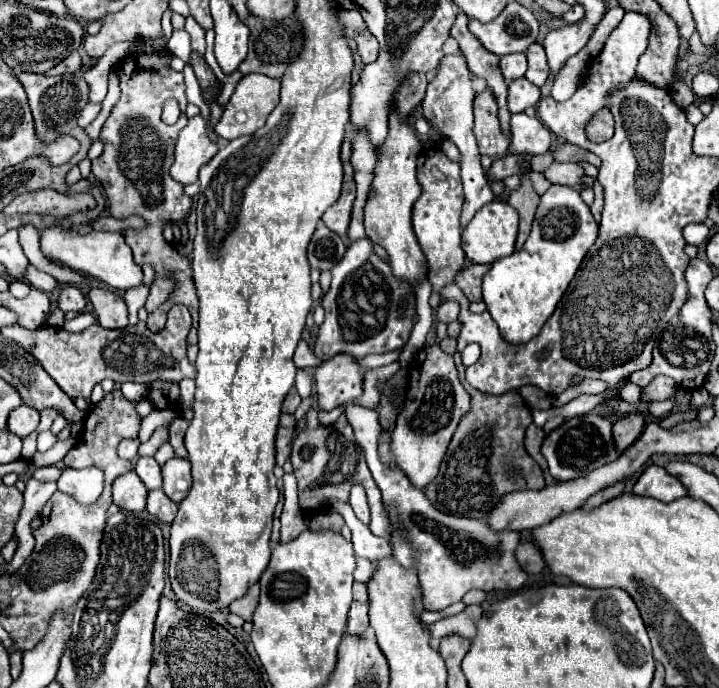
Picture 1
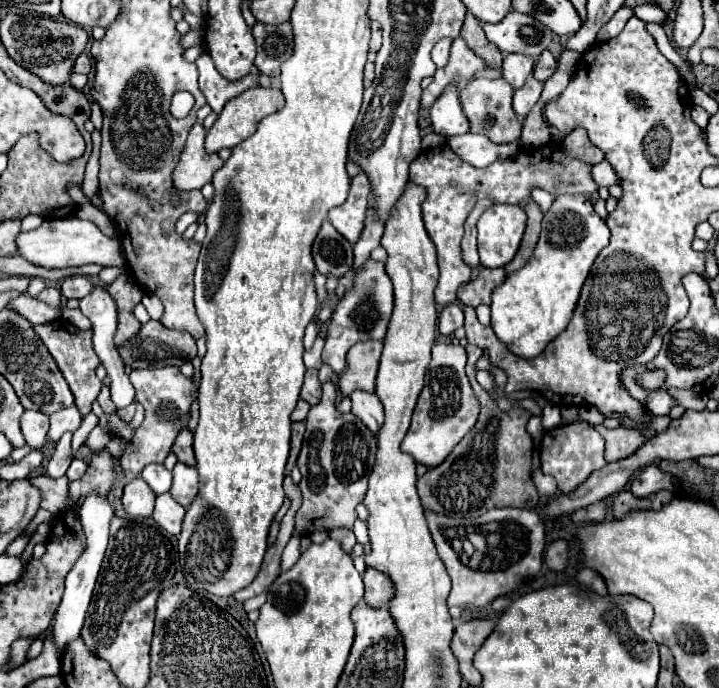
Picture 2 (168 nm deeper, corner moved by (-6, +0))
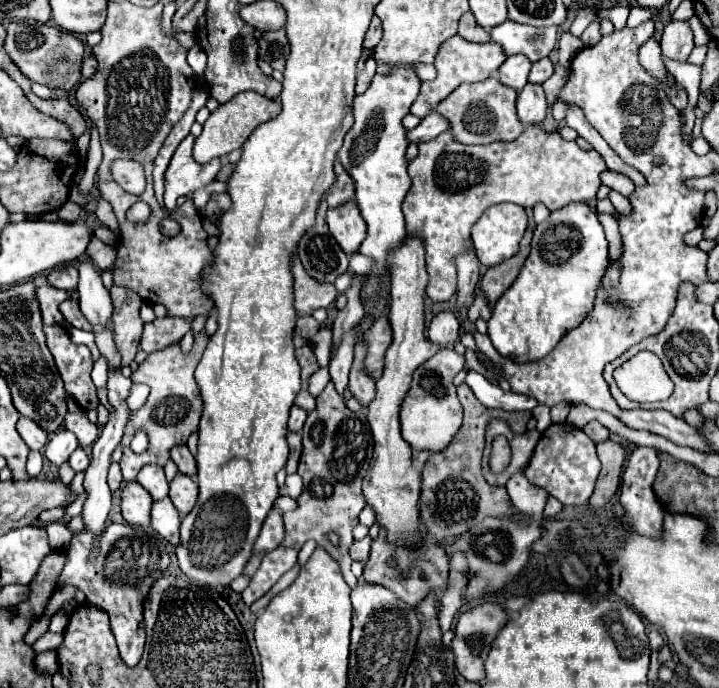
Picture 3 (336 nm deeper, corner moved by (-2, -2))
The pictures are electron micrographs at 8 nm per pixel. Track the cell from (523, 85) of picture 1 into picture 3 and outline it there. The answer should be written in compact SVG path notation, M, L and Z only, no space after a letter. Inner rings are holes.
M528 83L516 99L516 111L518 111L518 119L524 125L532 125L532 123L542 123L548 111L548 103L546 103L546 95L542 85L532 85Z

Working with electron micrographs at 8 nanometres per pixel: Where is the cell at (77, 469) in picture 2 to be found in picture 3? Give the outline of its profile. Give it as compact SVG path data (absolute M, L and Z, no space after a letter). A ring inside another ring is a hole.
M78 447L78 449L70 455L68 463L70 463L70 467L72 467L72 469L86 469L86 465L90 463L90 459L88 459L86 451L84 451L82 447Z

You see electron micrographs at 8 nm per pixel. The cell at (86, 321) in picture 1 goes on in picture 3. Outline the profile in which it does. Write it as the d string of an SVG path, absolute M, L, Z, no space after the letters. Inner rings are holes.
M66 299L66 301L60 305L60 311L62 311L64 319L66 319L70 325L74 325L74 327L78 327L78 329L84 329L84 331L90 331L90 323L84 319L84 315L82 315L82 311L80 311L80 307L78 307L78 301Z

